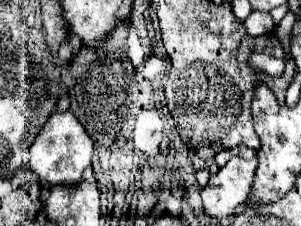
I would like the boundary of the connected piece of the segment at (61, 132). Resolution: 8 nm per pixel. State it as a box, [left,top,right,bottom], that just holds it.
[29,110,93,186]

